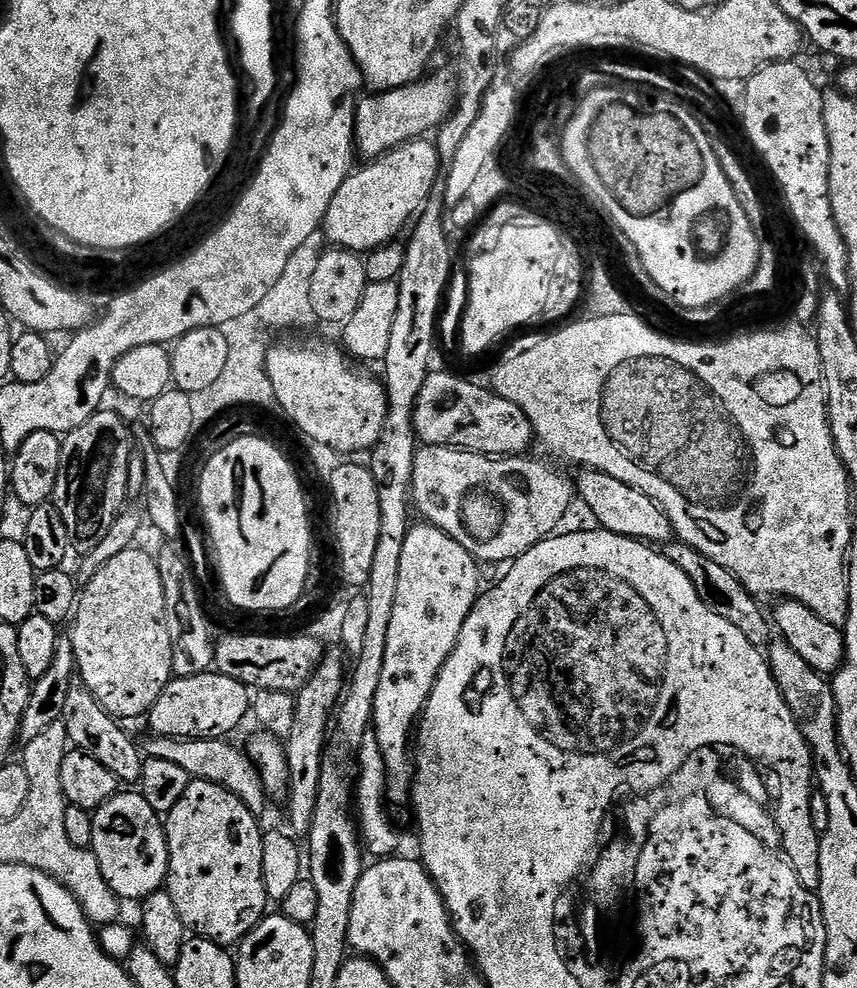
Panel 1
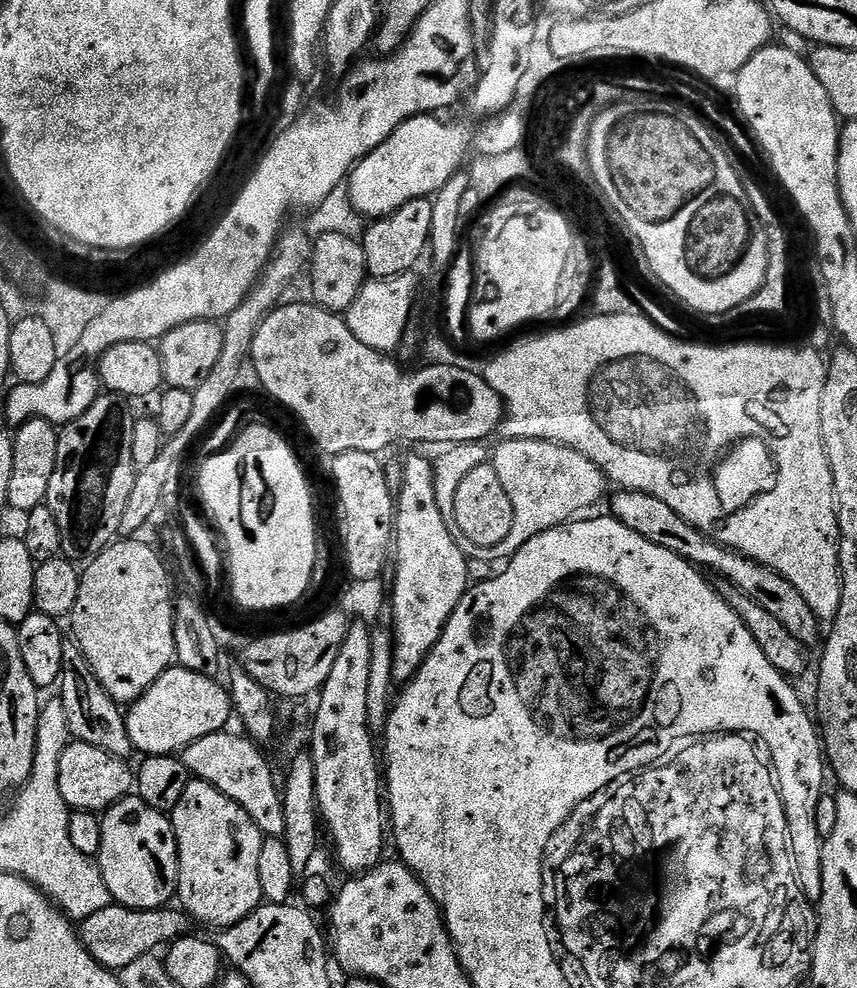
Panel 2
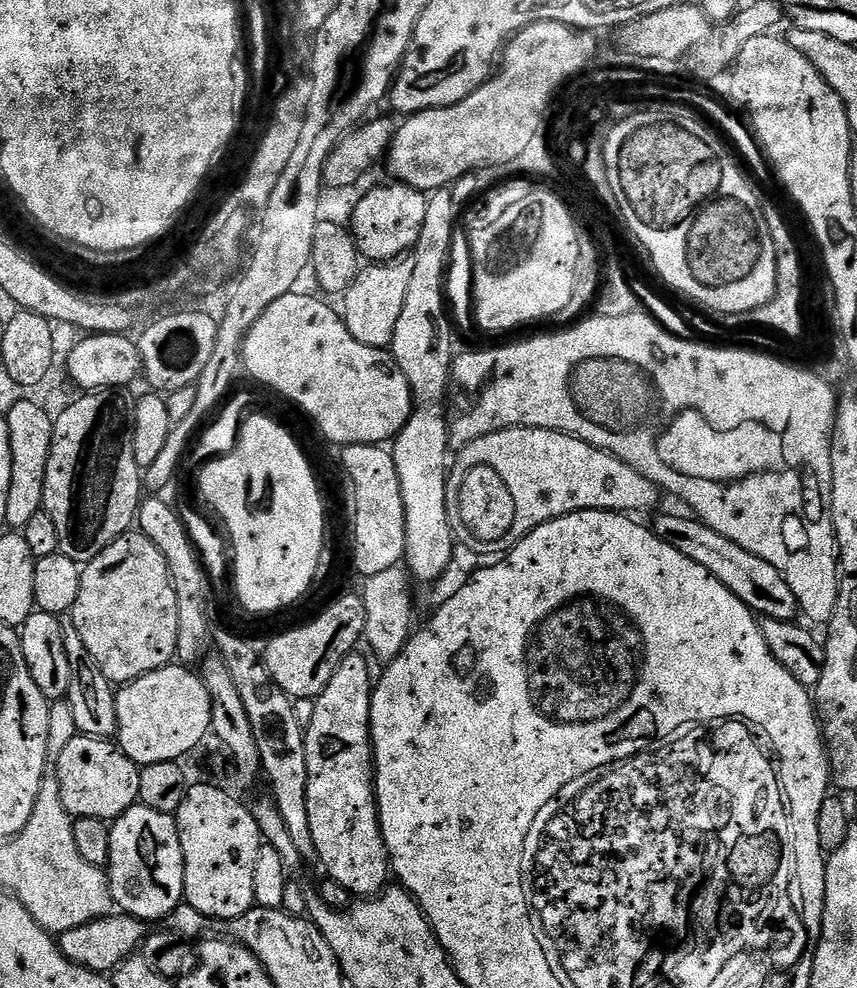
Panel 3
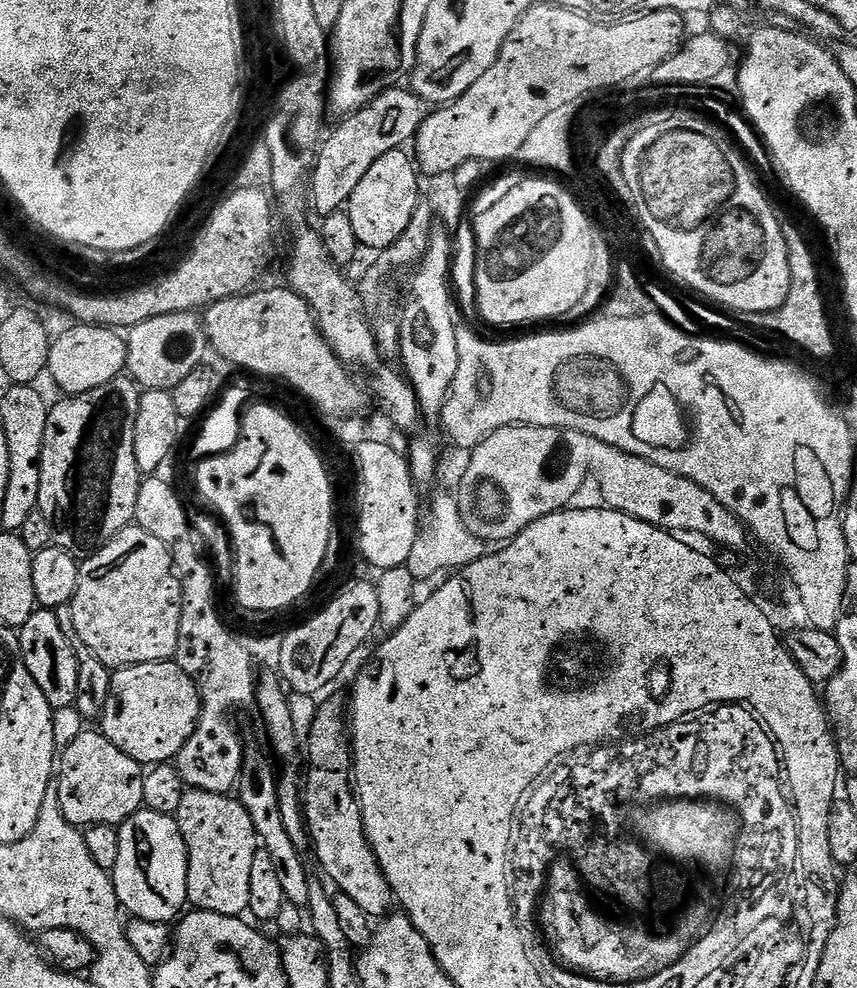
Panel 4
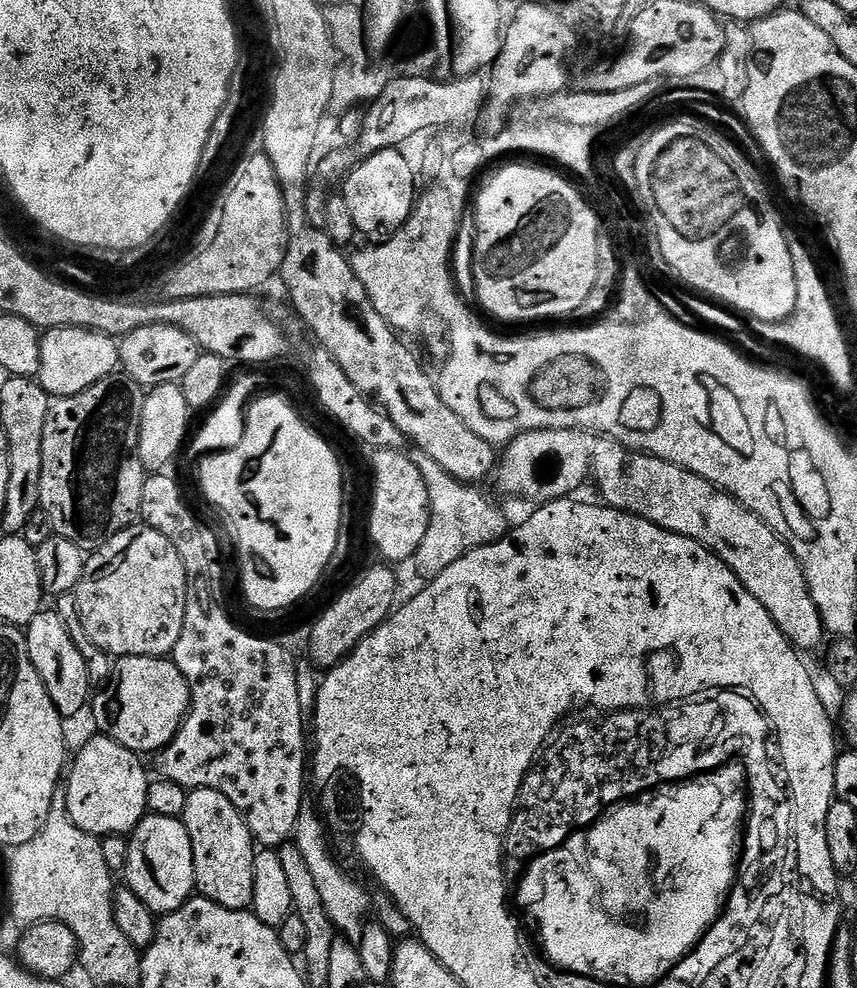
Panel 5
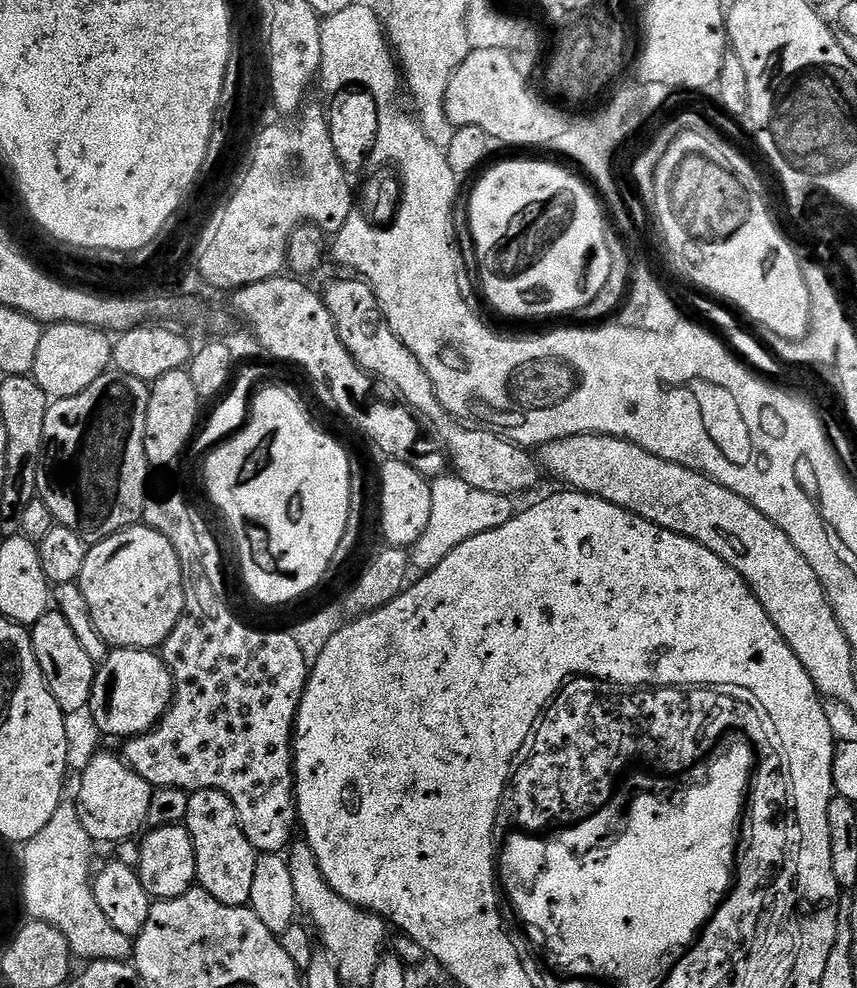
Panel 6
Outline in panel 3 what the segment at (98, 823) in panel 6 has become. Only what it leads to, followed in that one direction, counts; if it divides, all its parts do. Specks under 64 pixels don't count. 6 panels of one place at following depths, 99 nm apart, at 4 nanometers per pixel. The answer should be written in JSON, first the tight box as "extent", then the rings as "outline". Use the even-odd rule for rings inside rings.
{"extent":[54,734,141,822],"outline":[[[77,734],[70,738],[54,756],[54,771],[58,778],[58,786],[62,790],[62,806],[72,817],[98,818],[109,822],[118,819],[126,810],[130,810],[139,801],[138,782],[140,781],[141,765],[135,764],[120,748],[119,743],[103,740],[93,736]]]}

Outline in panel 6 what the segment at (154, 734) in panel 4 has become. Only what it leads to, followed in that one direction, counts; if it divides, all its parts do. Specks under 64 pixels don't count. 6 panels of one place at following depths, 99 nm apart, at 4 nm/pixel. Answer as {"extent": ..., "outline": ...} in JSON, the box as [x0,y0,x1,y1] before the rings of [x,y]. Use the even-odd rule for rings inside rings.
{"extent":[87,648,173,738],"outline":[[[112,648],[108,656],[99,661],[87,707],[92,711],[97,730],[105,737],[131,738],[155,728],[172,705],[173,691],[172,672],[155,651]]]}

